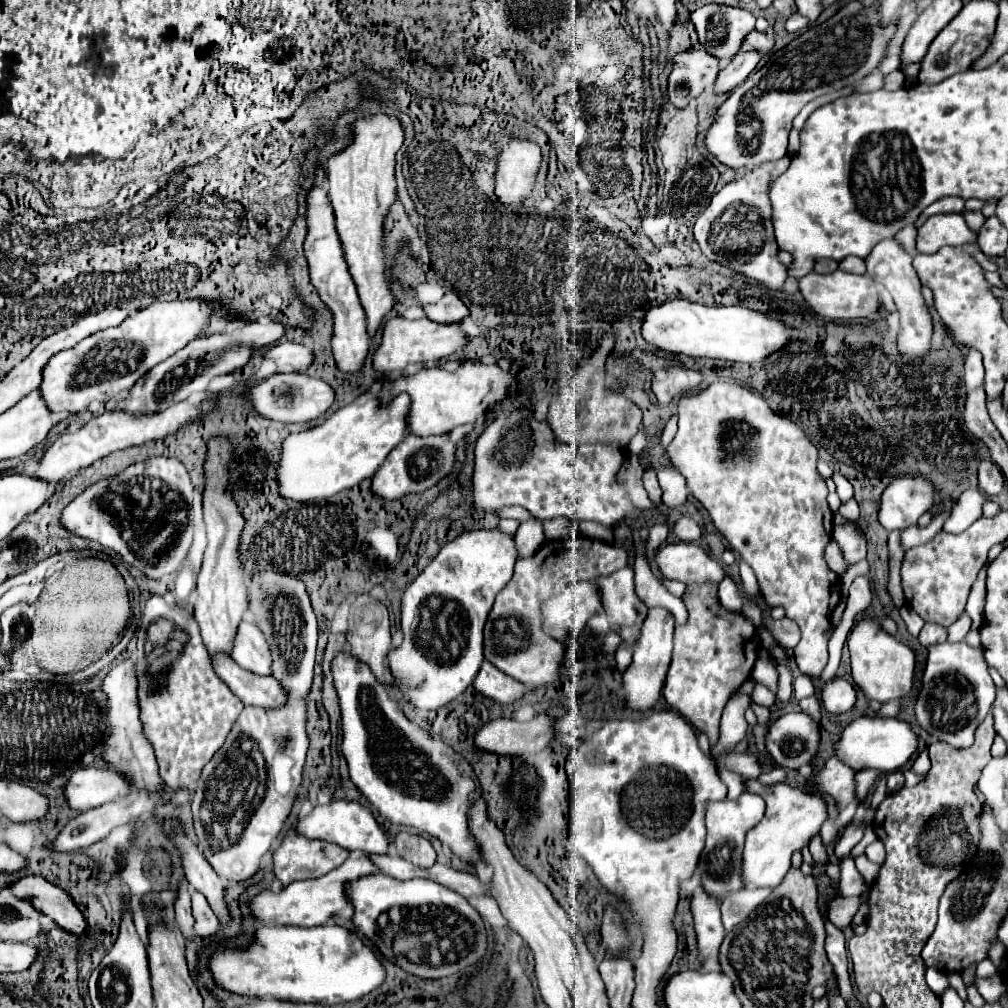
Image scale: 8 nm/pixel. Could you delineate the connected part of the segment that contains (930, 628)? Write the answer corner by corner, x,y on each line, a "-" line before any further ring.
925,624
923,630
919,632
919,642
923,646
933,646
939,642
947,640
947,630
943,626
935,626
935,624

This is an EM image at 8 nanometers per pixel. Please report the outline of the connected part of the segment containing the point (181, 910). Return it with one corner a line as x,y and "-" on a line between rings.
185,880
181,882
181,890
179,890
179,896
177,896
177,902
175,902
175,920
177,920
177,926
183,932
183,936
187,940
193,940
195,938
195,932
193,932
195,918
193,918
193,912
191,912
191,896
189,896

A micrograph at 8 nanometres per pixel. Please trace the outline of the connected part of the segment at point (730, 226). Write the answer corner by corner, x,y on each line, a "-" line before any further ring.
789,156
775,162
765,162
763,166
745,174
741,180
725,184
711,198
709,206
695,222
695,240
709,260
721,262
733,268
735,272
751,276
771,290
779,290
783,286
787,278
787,266
781,264
777,258
779,246
775,242
771,224
769,184
777,176
781,176
787,170
787,166

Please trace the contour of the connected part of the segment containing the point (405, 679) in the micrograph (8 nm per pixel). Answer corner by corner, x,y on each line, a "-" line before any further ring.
499,528
463,532
453,542
445,544
433,562
405,590
401,600
403,642
401,646
389,650
387,662
403,696
409,698
415,708
441,708
471,686
483,662
483,626
493,608
497,592
513,576
515,560
517,546
513,534
505,534

